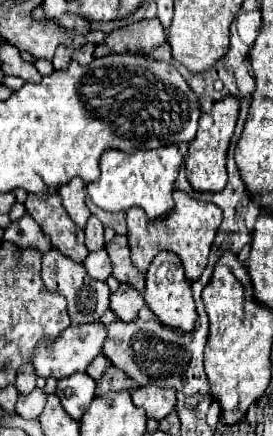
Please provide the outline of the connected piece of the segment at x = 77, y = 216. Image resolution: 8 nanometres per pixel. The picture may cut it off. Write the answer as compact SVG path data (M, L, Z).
M73 178L63 188L59 188L59 194L63 198L63 206L69 214L69 218L83 228L87 224L87 218L91 216L87 204L85 204L85 182L81 178Z

